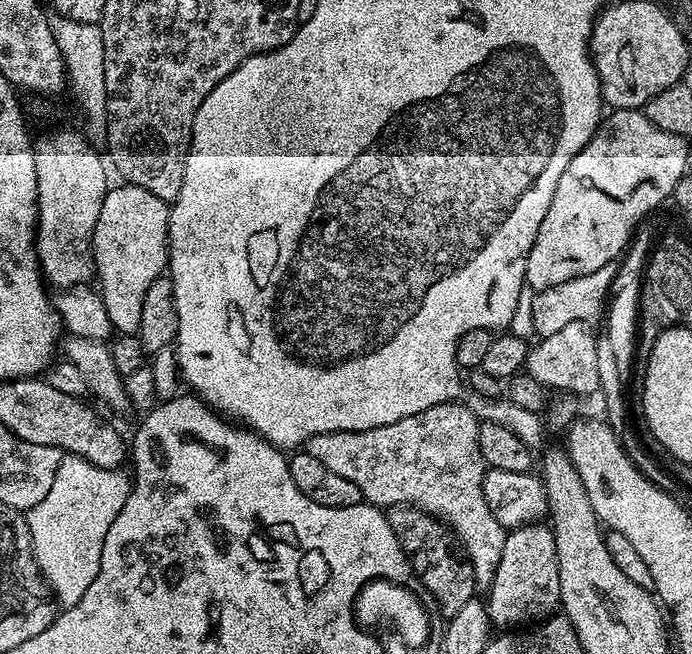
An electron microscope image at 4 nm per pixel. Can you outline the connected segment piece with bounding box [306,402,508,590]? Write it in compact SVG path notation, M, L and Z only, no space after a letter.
M467 403L439 404L430 406L430 410L422 410L422 414L410 414L410 418L402 418L390 426L378 426L374 430L318 434L308 440L306 450L311 456L318 458L318 462L334 470L334 474L342 474L342 478L354 482L367 503L384 510L397 506L417 508L436 517L461 544L459 547L474 570L477 589L487 590L494 582L498 562L502 562L502 546L506 546L508 532L500 525L498 518L490 514L490 506L486 506L486 465L482 450L478 450L480 425L481 421L469 410Z

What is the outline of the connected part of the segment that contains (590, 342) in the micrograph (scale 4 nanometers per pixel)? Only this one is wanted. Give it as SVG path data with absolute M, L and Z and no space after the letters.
M582 321L572 322L555 331L554 334L543 337L538 343L533 343L528 349L528 363L526 365L527 375L533 376L537 383L543 384L549 390L557 388L560 394L571 394L573 397L588 396L601 391L602 372L600 372L600 352L596 349L596 336L593 329Z

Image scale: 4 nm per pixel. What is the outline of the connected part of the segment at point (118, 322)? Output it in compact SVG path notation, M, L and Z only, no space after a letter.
M120 182L109 187L106 198L102 202L102 210L98 214L98 226L94 226L92 253L96 255L95 279L100 280L98 291L104 300L106 314L110 314L113 329L120 334L139 333L142 322L142 302L146 298L146 290L159 276L165 275L168 267L168 213L169 201L150 194L150 190L142 190L142 186L134 186Z

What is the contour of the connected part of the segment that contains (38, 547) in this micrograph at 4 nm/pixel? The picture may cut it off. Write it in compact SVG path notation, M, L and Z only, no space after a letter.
M65 455L46 498L27 509L34 558L52 589L55 603L65 609L83 600L86 589L100 576L102 542L106 542L110 525L118 518L118 510L126 506L130 494L129 477L122 473L115 468L94 466L80 456Z

